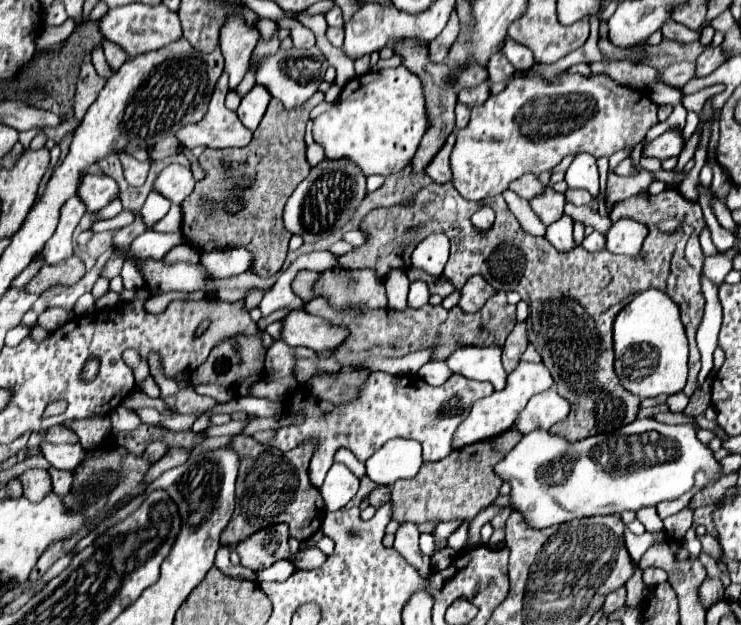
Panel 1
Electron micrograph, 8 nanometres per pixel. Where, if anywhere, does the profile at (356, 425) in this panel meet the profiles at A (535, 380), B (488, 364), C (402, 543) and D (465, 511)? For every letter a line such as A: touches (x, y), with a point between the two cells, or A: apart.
A: touches (465, 417)
B: touches (476, 380)
C: apart
D: touches (438, 459)

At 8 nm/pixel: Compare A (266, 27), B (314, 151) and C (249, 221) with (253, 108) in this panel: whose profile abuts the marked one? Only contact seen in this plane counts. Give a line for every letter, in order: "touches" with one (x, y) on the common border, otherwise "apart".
A: apart
B: apart
C: touches (263, 115)

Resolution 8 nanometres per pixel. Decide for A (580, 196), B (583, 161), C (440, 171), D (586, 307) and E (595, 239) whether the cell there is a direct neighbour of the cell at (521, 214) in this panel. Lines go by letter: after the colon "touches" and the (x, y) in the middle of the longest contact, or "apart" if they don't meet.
A: apart
B: apart
C: apart
D: touches (518, 220)
E: apart

